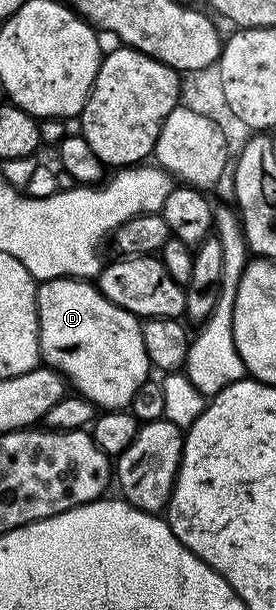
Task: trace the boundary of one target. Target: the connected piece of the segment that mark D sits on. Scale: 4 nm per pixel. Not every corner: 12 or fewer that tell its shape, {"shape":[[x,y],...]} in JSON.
{"shape":[[97,284],[37,286],[41,360],[99,410],[152,373],[142,321]]}

